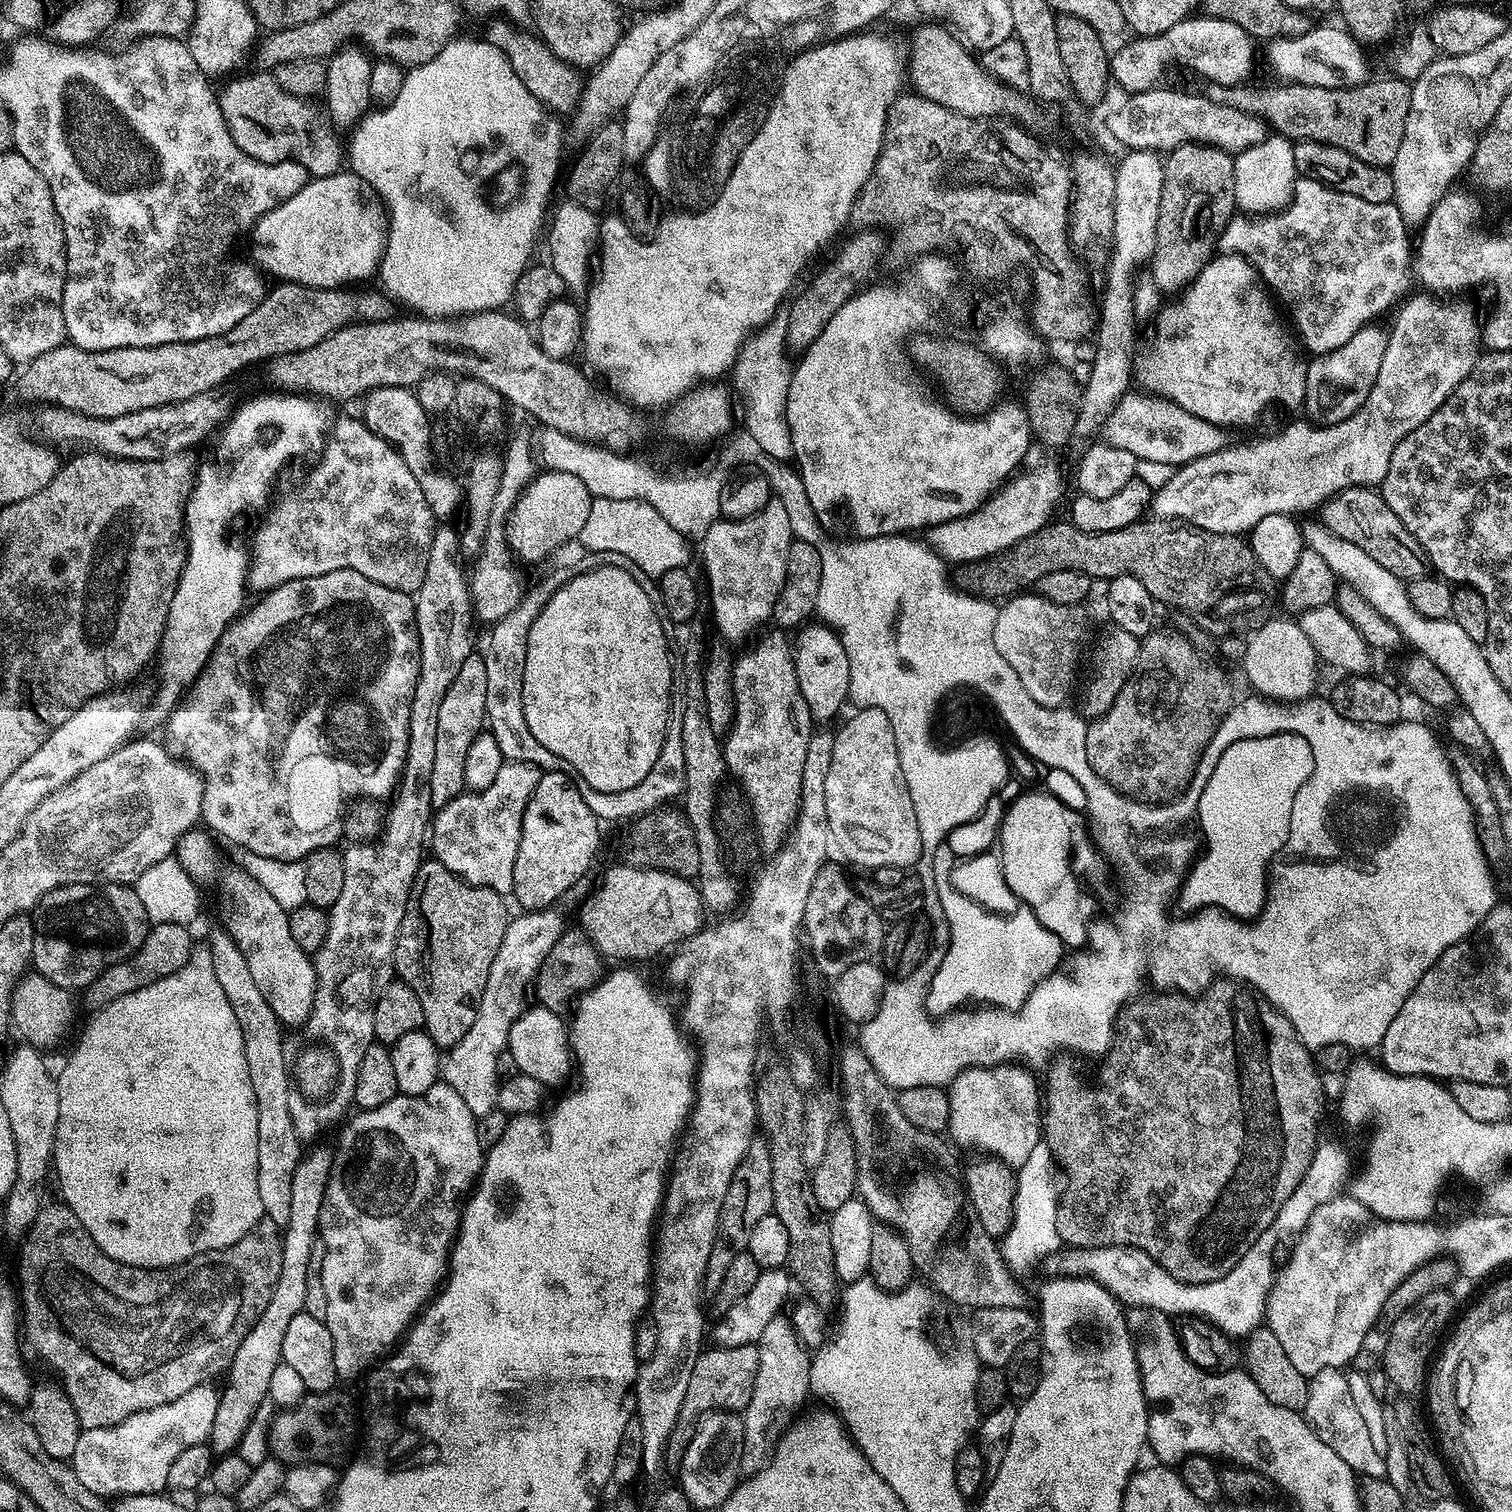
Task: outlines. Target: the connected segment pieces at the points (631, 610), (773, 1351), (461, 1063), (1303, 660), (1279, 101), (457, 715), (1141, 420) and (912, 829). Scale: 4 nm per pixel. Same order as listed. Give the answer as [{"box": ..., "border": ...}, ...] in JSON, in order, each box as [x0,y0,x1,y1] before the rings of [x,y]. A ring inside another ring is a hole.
[{"box":[522,568,672,792],"border":[[[591,568],[581,576],[576,576],[570,583],[562,587],[546,604],[546,610],[538,616],[538,622],[530,630],[530,638],[526,644],[526,662],[522,678],[522,710],[526,713],[526,724],[530,726],[530,734],[550,750],[550,754],[558,754],[568,763],[568,768],[578,770],[594,790],[617,792],[630,790],[630,786],[638,786],[650,770],[654,770],[654,762],[658,762],[658,754],[662,754],[664,735],[668,733],[668,707],[672,704],[672,660],[668,657],[668,636],[664,633],[665,621],[658,611],[657,605],[634,582],[634,578],[621,568]]]},{"box":[741,1315,812,1473],"border":[[[776,1315],[766,1330],[762,1330],[762,1338],[756,1344],[758,1374],[754,1378],[754,1394],[750,1394],[750,1402],[742,1413],[744,1441],[741,1473],[759,1472],[768,1463],[780,1437],[797,1415],[795,1412],[800,1403],[810,1396],[812,1356],[804,1348],[807,1348],[805,1341],[800,1340],[787,1315]]]},{"box":[442,906,566,1118],"border":[[[553,906],[551,908],[537,908],[535,910],[524,910],[519,914],[521,916],[513,915],[508,921],[506,926],[506,934],[502,934],[502,946],[498,946],[498,950],[494,954],[494,962],[490,962],[490,974],[486,974],[486,990],[482,990],[482,1002],[478,1002],[478,1014],[474,1014],[474,1026],[470,1026],[470,1030],[466,1030],[466,1034],[462,1037],[462,1042],[455,1044],[453,1048],[447,1049],[442,1056],[442,1080],[443,1083],[454,1086],[455,1092],[462,1097],[462,1102],[466,1102],[467,1108],[470,1110],[470,1114],[474,1114],[477,1118],[486,1114],[490,1114],[491,1111],[497,1109],[496,1103],[498,1102],[498,1090],[502,1083],[502,1077],[498,1072],[498,1058],[508,1047],[508,1035],[510,1034],[511,1027],[514,1026],[515,1020],[519,1016],[523,1015],[526,1009],[526,1005],[530,1000],[530,989],[536,983],[536,975],[538,970],[542,966],[542,962],[546,958],[546,954],[550,954],[550,950],[554,947],[554,942],[558,942],[558,938],[562,938],[562,934],[566,930],[566,924],[564,924],[564,916],[559,912],[559,907]]]},{"box":[1242,618,1318,702],"border":[[[1269,618],[1260,628],[1247,637],[1246,658],[1242,663],[1244,676],[1257,688],[1259,695],[1277,702],[1303,700],[1316,684],[1316,664],[1318,657],[1310,638],[1302,634],[1299,623],[1292,618],[1276,620]]]},{"box":[1202,78,1412,169],"border":[[[1399,78],[1369,79],[1361,88],[1323,88],[1291,82],[1278,82],[1267,88],[1264,84],[1224,85],[1208,82],[1202,94],[1222,106],[1232,106],[1243,113],[1263,120],[1273,133],[1287,136],[1293,142],[1313,140],[1318,144],[1336,146],[1354,154],[1358,162],[1391,169],[1402,143],[1410,110],[1412,85]]]},{"box":[430,650,486,805],"border":[[[473,650],[470,658],[462,662],[454,682],[450,682],[450,690],[446,690],[446,698],[442,698],[442,706],[438,709],[438,738],[434,749],[434,770],[430,774],[430,798],[433,805],[449,804],[455,796],[465,791],[466,754],[486,724],[486,662],[479,651]]]},{"box":[1102,390,1229,466],"border":[[[1129,390],[1114,406],[1102,425],[1103,443],[1118,446],[1118,450],[1130,450],[1137,460],[1168,463],[1183,466],[1199,456],[1221,452],[1229,447],[1229,429],[1211,424],[1178,406],[1173,400],[1166,400],[1159,394],[1147,391]]]},{"box":[826,706,922,870],"border":[[[867,706],[861,707],[861,712],[856,712],[840,728],[840,733],[835,733],[832,749],[834,759],[830,761],[830,774],[826,774],[826,818],[828,819],[828,831],[831,839],[840,847],[840,852],[848,860],[853,860],[856,864],[861,864],[865,870],[871,870],[878,866],[898,866],[908,870],[913,866],[919,865],[920,855],[922,854],[922,838],[920,837],[920,823],[914,810],[914,802],[910,798],[910,790],[906,786],[906,778],[902,774],[902,762],[898,762],[898,746],[894,742],[894,730],[890,726],[890,718],[877,708]]]}]

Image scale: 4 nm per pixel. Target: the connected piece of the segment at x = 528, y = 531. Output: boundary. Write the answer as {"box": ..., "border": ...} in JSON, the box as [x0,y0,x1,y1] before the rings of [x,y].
{"box":[507,470,594,560],"border":[[[553,470],[543,472],[528,485],[509,517],[507,537],[515,555],[521,559],[540,560],[559,544],[564,544],[567,540],[575,541],[582,526],[586,526],[586,518],[594,499],[581,478]]]}

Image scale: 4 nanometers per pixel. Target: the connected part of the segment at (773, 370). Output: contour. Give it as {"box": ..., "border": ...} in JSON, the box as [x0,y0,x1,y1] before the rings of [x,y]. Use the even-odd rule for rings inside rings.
{"box":[732,301,793,461],"border":[[[782,301],[775,312],[762,327],[759,327],[744,342],[740,348],[739,354],[732,367],[734,382],[732,381],[735,391],[739,394],[745,394],[744,398],[748,401],[746,406],[746,431],[751,434],[752,438],[757,439],[758,446],[770,454],[776,460],[789,461],[793,456],[793,436],[789,428],[789,420],[785,414],[786,404],[789,398],[790,382],[792,381],[792,364],[788,362],[788,330],[790,322],[790,302]]]}

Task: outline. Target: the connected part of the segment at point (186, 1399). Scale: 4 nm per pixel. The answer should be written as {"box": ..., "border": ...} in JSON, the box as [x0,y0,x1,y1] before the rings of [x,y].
{"box":[70,1383,220,1498],"border":[[[211,1383],[199,1384],[194,1390],[186,1390],[182,1398],[174,1398],[174,1402],[130,1414],[130,1418],[114,1426],[83,1429],[70,1461],[78,1482],[101,1498],[163,1493],[168,1488],[174,1458],[182,1450],[208,1439],[220,1401],[220,1392],[212,1387]]]}

